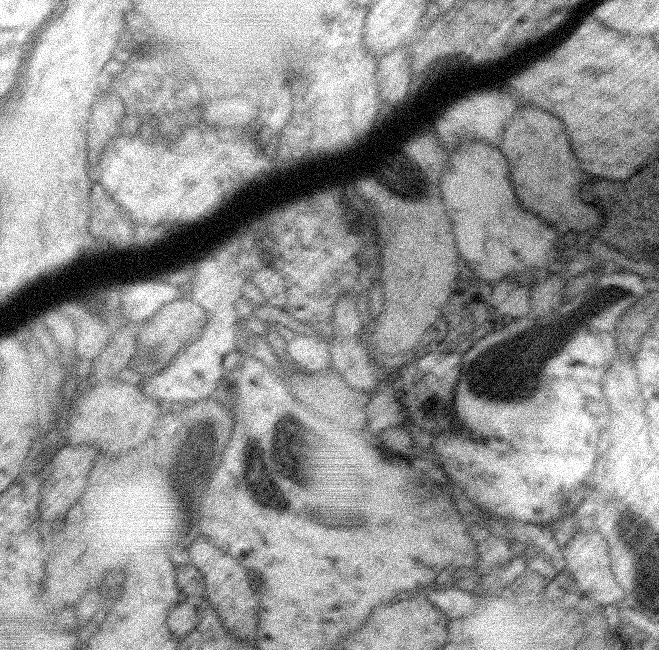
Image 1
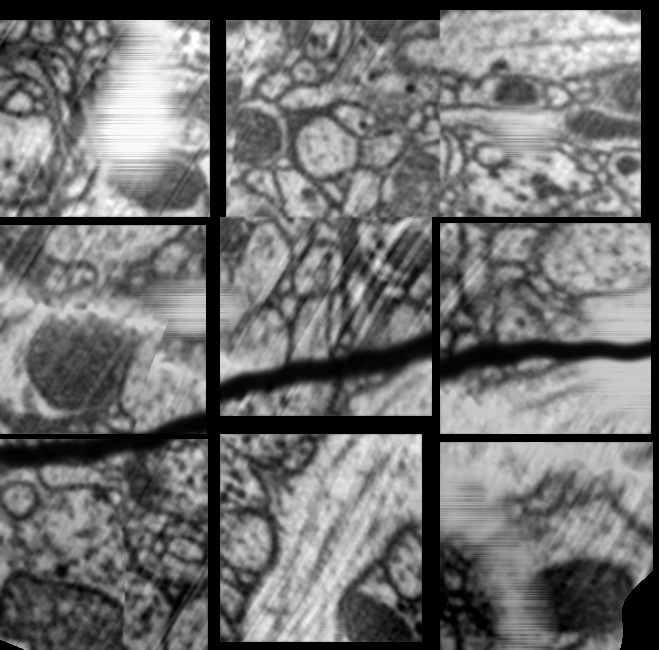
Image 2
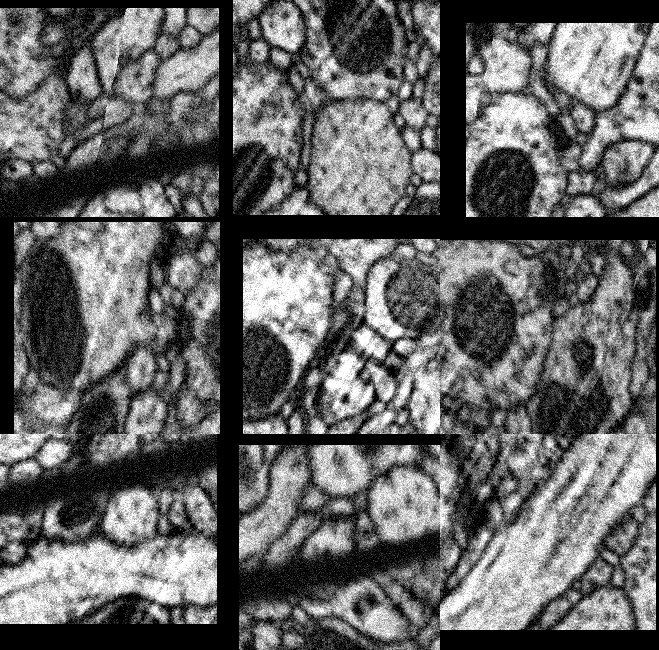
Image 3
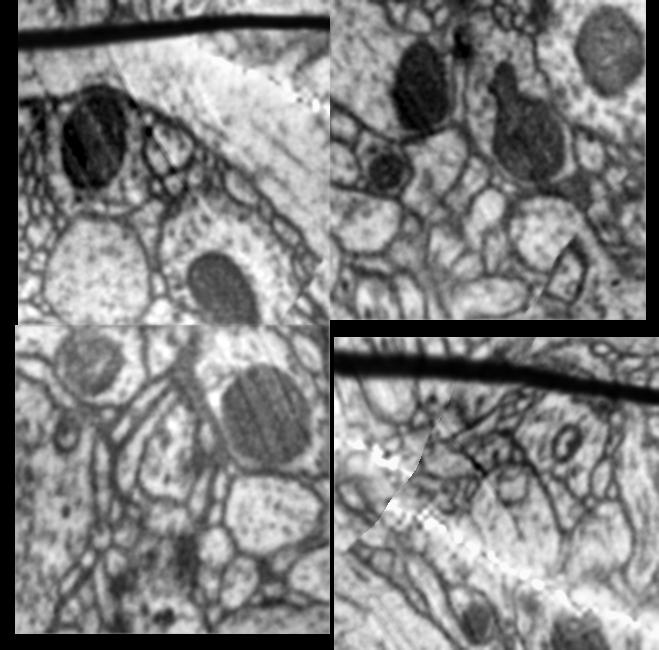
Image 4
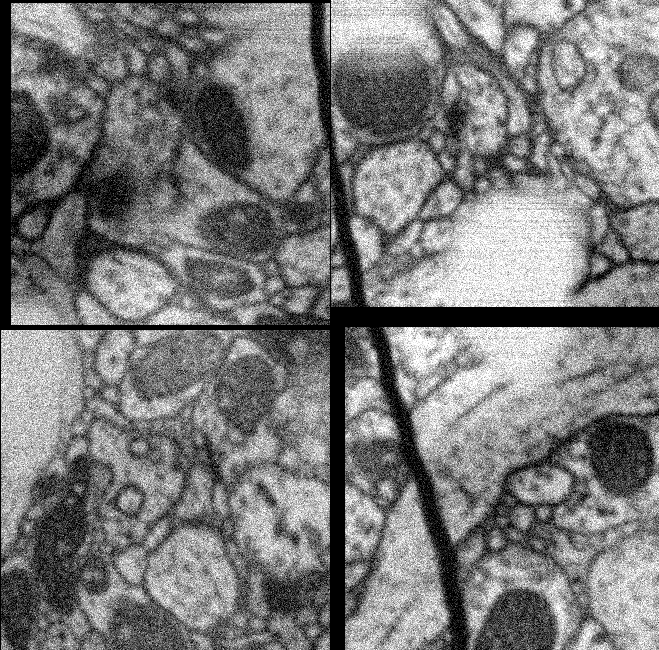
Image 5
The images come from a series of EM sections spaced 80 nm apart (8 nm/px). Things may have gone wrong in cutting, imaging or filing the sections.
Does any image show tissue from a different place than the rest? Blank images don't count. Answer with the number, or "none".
1

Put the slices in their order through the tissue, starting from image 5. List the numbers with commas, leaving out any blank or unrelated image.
5, 2, 4, 3

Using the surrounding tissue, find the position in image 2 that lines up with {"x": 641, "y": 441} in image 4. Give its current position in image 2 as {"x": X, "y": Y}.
{"x": 565, "y": 119}

